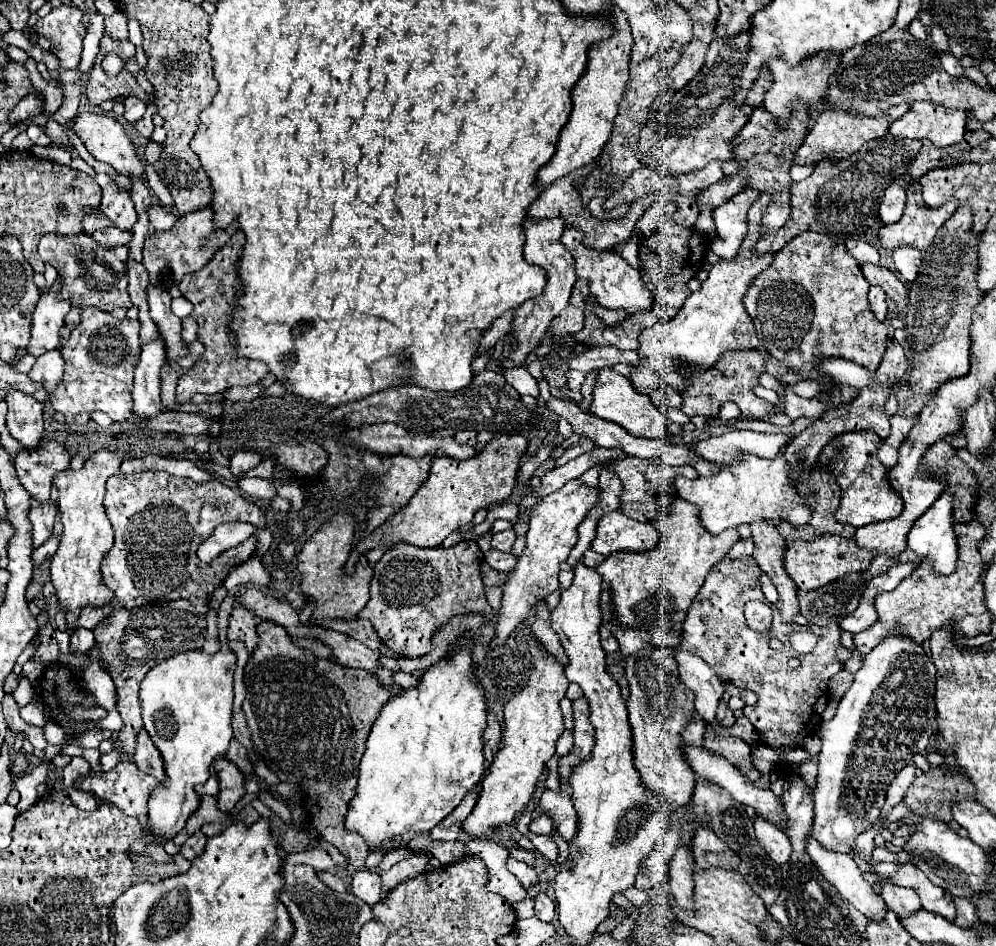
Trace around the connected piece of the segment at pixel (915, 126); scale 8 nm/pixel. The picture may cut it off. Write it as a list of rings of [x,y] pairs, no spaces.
[[[914,102],[910,110],[892,122],[890,134],[898,138],[928,138],[936,146],[952,146],[962,142],[968,112],[942,108],[942,104]]]

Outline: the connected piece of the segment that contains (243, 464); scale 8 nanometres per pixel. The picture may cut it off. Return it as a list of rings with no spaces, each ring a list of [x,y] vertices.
[[[238,450],[232,458],[230,458],[230,470],[232,474],[242,474],[246,470],[250,470],[254,466],[254,452],[252,450]]]

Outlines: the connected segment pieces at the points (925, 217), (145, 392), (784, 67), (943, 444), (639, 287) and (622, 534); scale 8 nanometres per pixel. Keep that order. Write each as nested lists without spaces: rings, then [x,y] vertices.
[[[908,182],[904,188],[908,196],[904,216],[896,224],[888,224],[880,230],[880,244],[886,250],[894,250],[902,244],[912,244],[918,250],[926,250],[932,244],[938,228],[958,208],[958,200],[948,200],[942,204],[942,208],[926,208],[926,204],[916,200],[914,182]]]
[[[150,340],[142,344],[140,362],[134,372],[134,408],[132,412],[144,420],[156,416],[162,410],[160,404],[160,370],[166,362],[166,346],[164,340]]]
[[[820,52],[818,56],[810,56],[810,60],[802,60],[802,64],[796,64],[794,68],[790,68],[782,58],[768,60],[768,68],[772,72],[774,84],[764,96],[764,108],[770,114],[774,114],[780,124],[784,124],[784,120],[790,116],[790,104],[794,100],[800,100],[810,108],[826,94],[828,80],[834,74],[834,68],[838,68],[838,56],[842,56],[842,52]]]
[[[946,436],[926,452],[924,464],[936,478],[948,482],[954,494],[954,520],[968,522],[974,520],[980,484],[974,472],[970,472],[970,468],[966,468],[966,464],[958,460],[956,452],[958,448],[954,446],[954,438]]]
[[[566,228],[562,234],[562,244],[572,252],[576,260],[576,274],[590,282],[590,292],[596,296],[598,304],[604,308],[624,308],[628,314],[650,310],[654,298],[650,290],[644,286],[640,272],[634,270],[616,250],[614,252],[594,252],[594,248],[586,248],[582,244],[582,234],[576,228]]]
[[[622,510],[608,512],[598,520],[596,538],[592,548],[598,554],[610,556],[618,550],[642,552],[654,548],[658,542],[658,532],[652,524],[630,520]]]

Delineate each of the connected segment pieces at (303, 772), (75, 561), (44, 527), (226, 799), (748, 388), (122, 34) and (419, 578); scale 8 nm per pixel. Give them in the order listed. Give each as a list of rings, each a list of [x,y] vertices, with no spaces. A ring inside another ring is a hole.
[[[268,620],[258,624],[258,638],[258,646],[254,648],[244,668],[244,716],[252,732],[252,742],[258,748],[262,760],[272,772],[276,772],[280,780],[296,782],[298,778],[298,782],[304,784],[304,806],[310,812],[310,820],[320,830],[322,838],[334,844],[344,856],[348,856],[352,866],[364,868],[370,848],[366,848],[366,840],[362,840],[358,832],[346,832],[344,818],[348,800],[354,796],[358,786],[356,766],[364,754],[366,738],[370,734],[372,722],[378,718],[382,704],[390,698],[390,692],[374,674],[363,669],[354,670],[354,674],[334,674],[338,664],[316,658],[312,652],[298,648],[288,636],[286,628],[278,624],[270,624]]]
[[[98,450],[86,458],[80,470],[66,468],[58,472],[58,476],[54,476],[54,486],[60,492],[58,508],[64,532],[58,550],[50,560],[50,576],[56,588],[58,602],[66,610],[68,628],[74,628],[74,622],[86,604],[102,608],[104,604],[110,604],[114,600],[114,592],[110,592],[106,584],[102,584],[100,574],[100,562],[114,544],[114,532],[106,518],[102,502],[106,496],[106,480],[120,470],[122,460],[124,458],[118,452]]]
[[[32,500],[30,512],[28,512],[28,520],[32,524],[34,548],[38,548],[42,542],[46,542],[50,538],[56,514],[58,514],[58,508],[56,508],[54,502],[48,500],[46,504],[38,504],[36,500]]]
[[[224,756],[218,757],[213,765],[220,784],[218,808],[222,812],[232,812],[236,802],[244,796],[244,774]]]
[[[734,350],[734,352],[724,352],[716,364],[716,368],[706,370],[706,372],[696,372],[690,376],[690,388],[682,390],[682,406],[680,410],[684,414],[692,416],[718,416],[720,406],[728,400],[736,402],[742,410],[742,418],[754,420],[754,418],[764,418],[766,414],[774,412],[774,406],[768,400],[758,398],[752,388],[758,384],[758,376],[766,372],[766,362],[760,352],[756,350]]]
[[[117,12],[113,16],[106,16],[104,26],[106,26],[104,30],[108,36],[112,36],[116,40],[127,39],[127,18],[124,13]]]
[[[462,540],[450,548],[419,548],[404,542],[392,546],[384,556],[374,564],[374,578],[370,582],[370,602],[364,610],[358,612],[358,618],[366,618],[374,624],[380,640],[398,656],[420,658],[430,652],[432,634],[444,626],[452,616],[466,612],[486,612],[486,622],[492,618],[492,608],[484,596],[482,584],[482,566],[484,554],[476,540]]]

